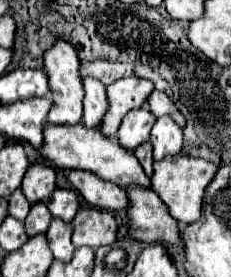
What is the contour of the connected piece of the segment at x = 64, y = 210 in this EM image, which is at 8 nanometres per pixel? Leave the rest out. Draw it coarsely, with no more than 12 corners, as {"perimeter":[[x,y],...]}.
{"perimeter":[[57,188],[47,202],[55,218],[71,222],[79,210],[73,190]]}

